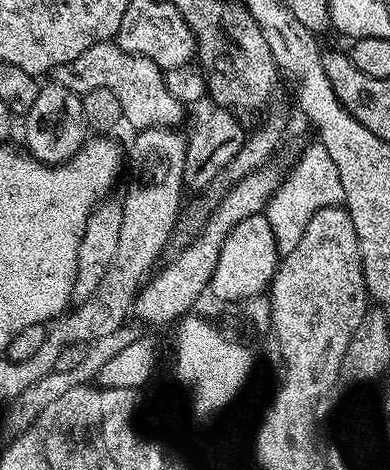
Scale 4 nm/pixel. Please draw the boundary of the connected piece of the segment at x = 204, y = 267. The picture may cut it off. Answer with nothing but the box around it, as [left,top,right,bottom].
[136,170,277,325]

